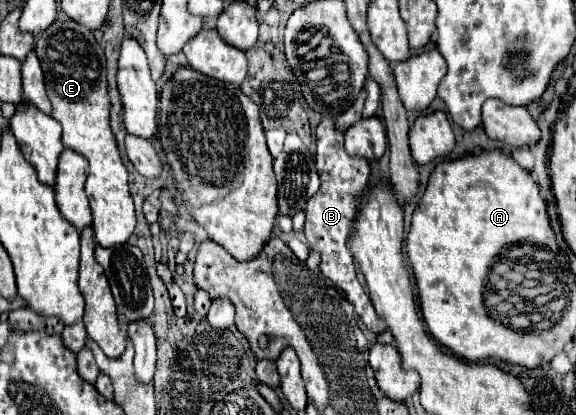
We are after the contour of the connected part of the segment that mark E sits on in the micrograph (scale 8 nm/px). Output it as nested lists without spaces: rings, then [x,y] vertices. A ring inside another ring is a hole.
[[[55,21],[35,43],[37,57],[45,73],[47,97],[51,101],[51,117],[63,127],[63,145],[87,157],[91,163],[85,193],[93,211],[93,229],[101,247],[125,243],[135,229],[135,209],[127,187],[127,169],[121,161],[117,139],[109,125],[111,99],[107,93],[105,53],[89,29],[75,21]]]

